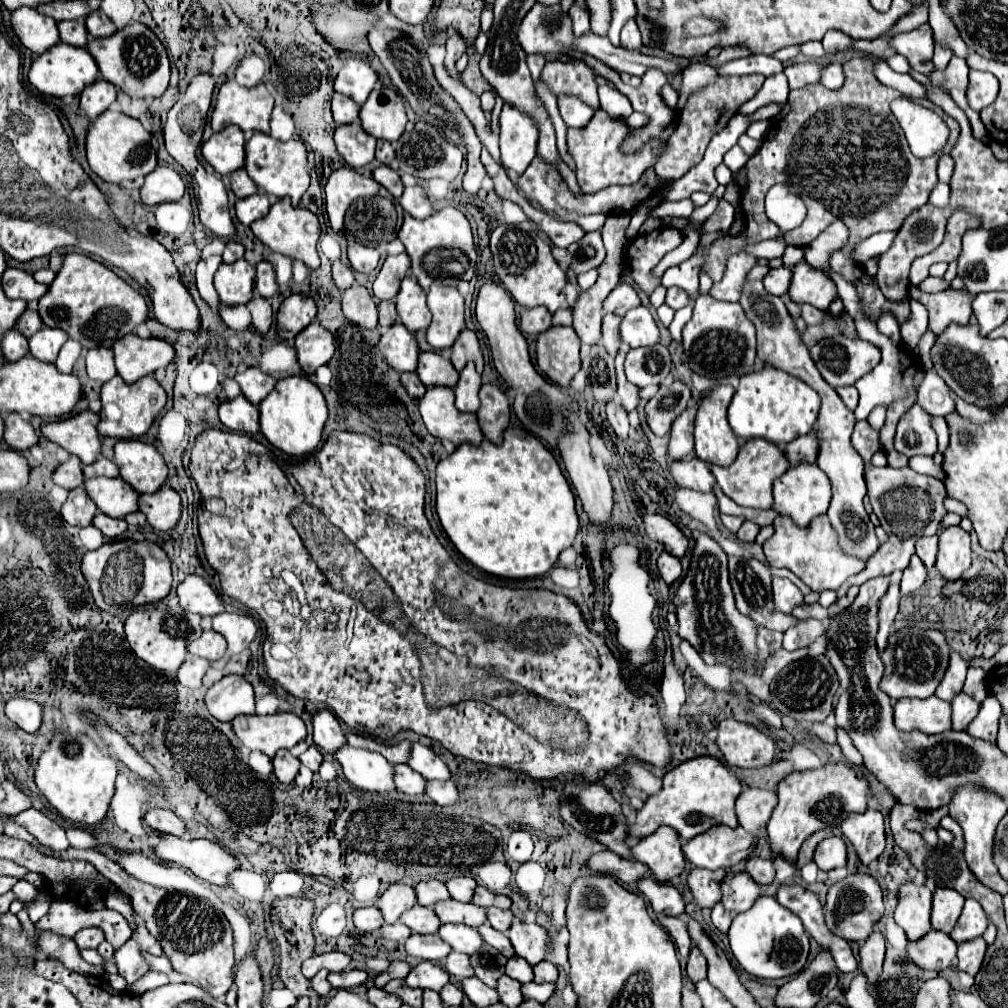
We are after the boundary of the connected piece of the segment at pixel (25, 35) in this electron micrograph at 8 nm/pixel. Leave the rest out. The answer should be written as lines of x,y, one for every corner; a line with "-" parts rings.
21,6
11,14
11,26
17,38
33,54
41,54
59,42
57,22
49,16
41,16
35,8

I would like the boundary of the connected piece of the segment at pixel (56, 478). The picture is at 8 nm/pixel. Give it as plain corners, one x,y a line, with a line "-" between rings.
71,456
67,462
57,466
57,470
53,472
53,482
67,488
67,490
73,490
75,486
81,486
83,484
81,460
77,456

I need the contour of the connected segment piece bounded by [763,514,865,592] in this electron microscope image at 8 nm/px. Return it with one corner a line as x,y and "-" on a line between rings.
825,514
813,518
809,526
797,526
789,516
779,516
773,528
775,534
763,544
767,562
775,568
791,570
815,592
839,590
841,584
865,568
865,562
839,552
839,546
835,546
835,532

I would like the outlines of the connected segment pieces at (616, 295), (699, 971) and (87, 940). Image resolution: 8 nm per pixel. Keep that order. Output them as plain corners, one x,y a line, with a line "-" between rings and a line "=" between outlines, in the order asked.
619,282
617,288
611,290
611,294
605,298
603,312
613,312
617,316
625,316
625,312
629,308
635,308
639,304
641,304
641,300
639,300
637,292
633,290
633,286
629,286
625,282
=
691,948
689,960
687,960
687,976
693,984
697,984
699,980
703,980
707,976
707,962
697,948
=
83,928
75,934
75,944
79,950
97,948
103,940
105,940
105,936
103,936
103,930
99,930
99,928

